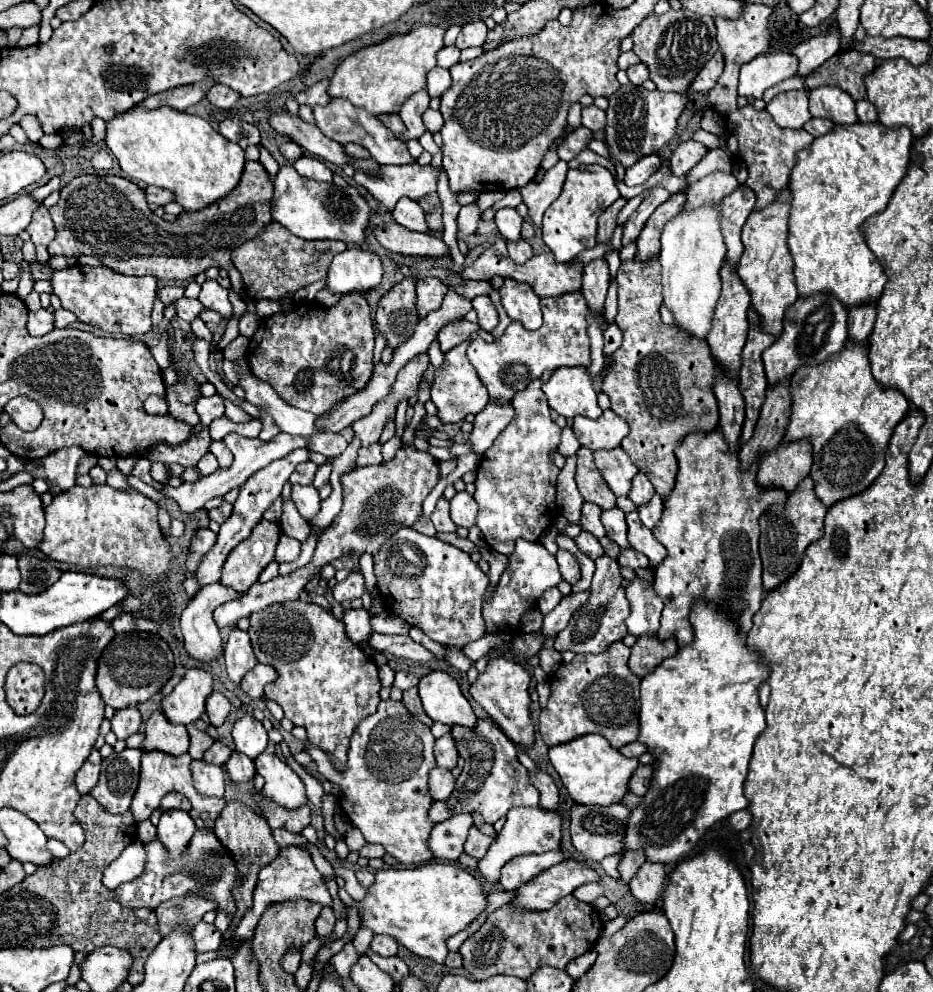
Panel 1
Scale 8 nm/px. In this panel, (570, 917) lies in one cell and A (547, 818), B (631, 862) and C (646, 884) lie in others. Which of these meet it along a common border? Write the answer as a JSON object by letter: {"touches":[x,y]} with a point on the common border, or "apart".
{"A":"apart","B":"apart","C":"apart"}

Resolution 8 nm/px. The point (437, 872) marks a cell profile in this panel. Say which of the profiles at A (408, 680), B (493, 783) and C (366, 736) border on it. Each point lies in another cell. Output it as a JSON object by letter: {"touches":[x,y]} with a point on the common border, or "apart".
{"A":"apart","B":"apart","C":{"touches":[418,864]}}

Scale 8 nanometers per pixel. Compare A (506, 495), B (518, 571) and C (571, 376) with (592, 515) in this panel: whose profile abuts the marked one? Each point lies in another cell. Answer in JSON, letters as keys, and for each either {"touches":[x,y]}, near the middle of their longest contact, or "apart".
{"A":"apart","B":"apart","C":"apart"}

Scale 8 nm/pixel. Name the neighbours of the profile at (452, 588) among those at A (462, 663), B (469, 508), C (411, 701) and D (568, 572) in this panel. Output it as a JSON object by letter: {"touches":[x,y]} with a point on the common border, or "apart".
{"A":{"touches":[454,646]},"B":"apart","C":"apart","D":"apart"}

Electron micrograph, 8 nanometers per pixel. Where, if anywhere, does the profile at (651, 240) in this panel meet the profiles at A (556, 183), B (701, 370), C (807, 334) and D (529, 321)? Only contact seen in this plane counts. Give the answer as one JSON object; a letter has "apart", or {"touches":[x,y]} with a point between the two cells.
{"A":"apart","B":{"touches":[647,259]},"C":"apart","D":"apart"}

